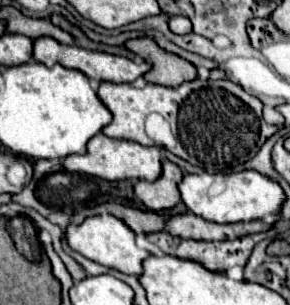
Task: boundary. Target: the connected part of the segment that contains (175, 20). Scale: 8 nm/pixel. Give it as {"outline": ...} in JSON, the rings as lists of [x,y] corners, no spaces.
{"outline":[[[169,16],[169,30],[173,34],[189,34],[191,32],[191,22],[185,16]]]}

